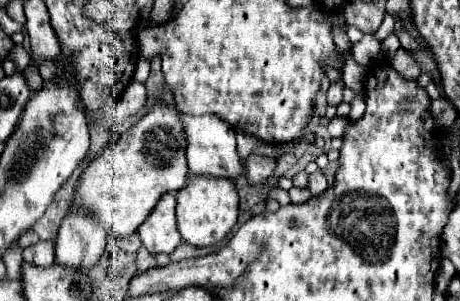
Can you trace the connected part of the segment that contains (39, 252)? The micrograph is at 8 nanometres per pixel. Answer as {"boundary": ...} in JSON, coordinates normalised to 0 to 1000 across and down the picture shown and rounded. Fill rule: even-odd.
{"boundary":[[[111,801],[76,807],[59,827],[50,827],[50,867],[76,880],[76,887],[107,887],[120,874],[120,834]]]}

